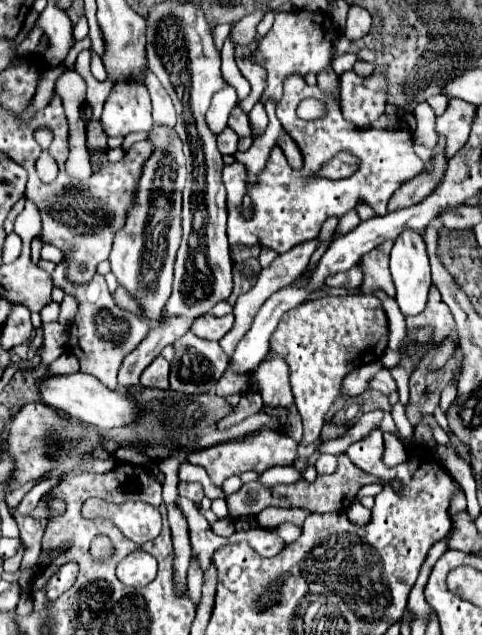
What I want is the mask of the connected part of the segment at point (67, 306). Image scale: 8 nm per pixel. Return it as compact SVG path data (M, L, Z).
M64 296L64 300L62 300L60 306L62 306L62 310L60 310L58 322L64 324L64 318L68 318L68 322L72 322L70 318L74 318L74 314L78 312L78 302L76 302L76 298L74 298L74 296Z

